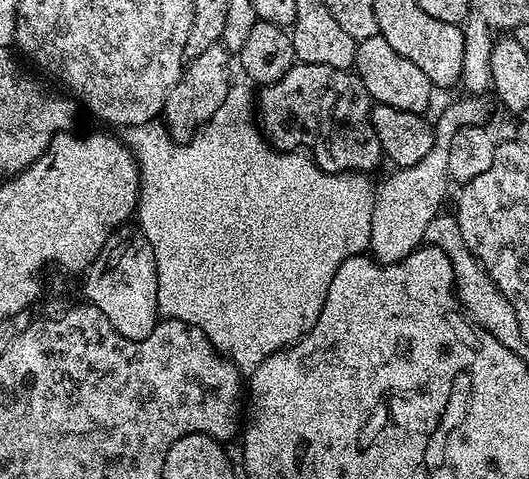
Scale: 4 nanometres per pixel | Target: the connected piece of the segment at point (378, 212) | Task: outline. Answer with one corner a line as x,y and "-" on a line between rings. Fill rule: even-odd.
462,95
459,101
452,102
438,118
433,118
434,138
428,155
424,155
424,159
420,159
420,163
412,167
395,168
394,174
383,185
377,186
368,253
381,265
391,265
409,257
412,250
426,241
428,223
432,223
432,219
444,209
442,200
446,197
446,185
448,186
448,147
452,143
452,135
456,135
460,127
487,124
486,116
490,113
490,105
486,99
482,95

